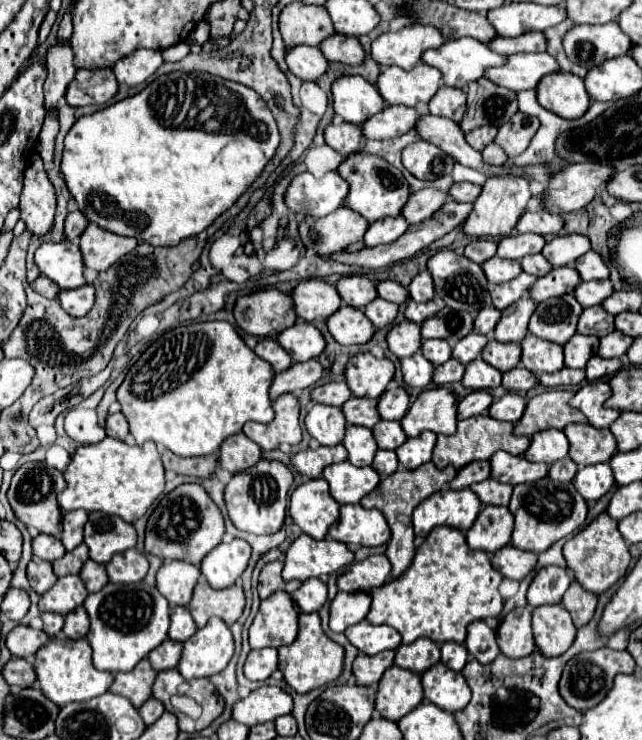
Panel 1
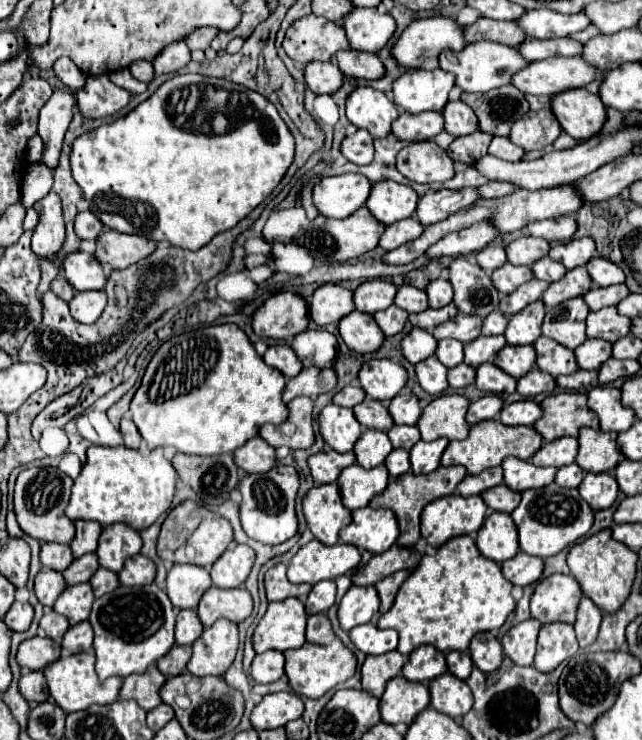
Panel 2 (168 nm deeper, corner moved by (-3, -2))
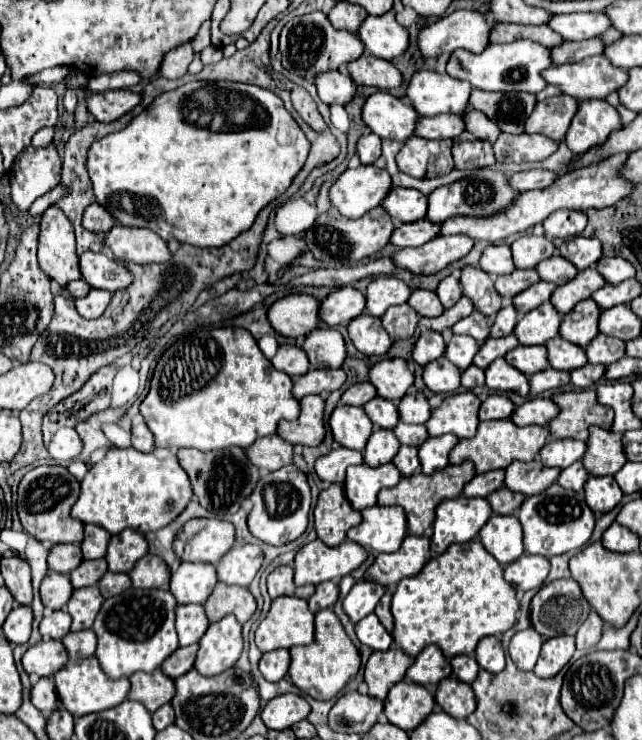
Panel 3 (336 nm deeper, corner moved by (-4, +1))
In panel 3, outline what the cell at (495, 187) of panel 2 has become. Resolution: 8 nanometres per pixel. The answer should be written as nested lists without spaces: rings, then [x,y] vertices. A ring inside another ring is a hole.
[[[527,170],[527,172],[515,172],[509,178],[509,186],[517,192],[525,192],[525,190],[533,190],[533,188],[547,188],[549,184],[553,184],[553,180],[555,180],[555,172]]]

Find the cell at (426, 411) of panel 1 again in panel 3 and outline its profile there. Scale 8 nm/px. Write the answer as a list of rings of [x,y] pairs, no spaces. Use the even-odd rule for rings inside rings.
[[[471,392],[449,396],[441,402],[439,408],[431,410],[425,428],[429,436],[455,434],[457,438],[473,438],[479,424],[477,418],[479,406],[481,406],[479,398]]]

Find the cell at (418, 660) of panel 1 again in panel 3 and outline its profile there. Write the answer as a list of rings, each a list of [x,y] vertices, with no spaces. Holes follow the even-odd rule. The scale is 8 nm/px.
[[[425,646],[423,652],[415,658],[413,666],[407,670],[407,678],[421,686],[439,684],[445,676],[451,676],[449,660],[437,646]]]

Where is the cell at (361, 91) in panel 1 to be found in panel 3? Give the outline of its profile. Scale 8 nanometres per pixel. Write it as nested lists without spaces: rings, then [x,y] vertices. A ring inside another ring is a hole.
[[[379,90],[365,100],[361,118],[379,138],[407,140],[413,134],[419,114],[409,102]]]

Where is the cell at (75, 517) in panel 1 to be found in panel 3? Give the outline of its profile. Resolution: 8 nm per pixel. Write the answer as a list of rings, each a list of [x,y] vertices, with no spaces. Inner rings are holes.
[[[85,524],[85,538],[81,542],[83,558],[103,558],[107,544],[109,544],[109,532],[105,528],[97,528],[93,524]]]

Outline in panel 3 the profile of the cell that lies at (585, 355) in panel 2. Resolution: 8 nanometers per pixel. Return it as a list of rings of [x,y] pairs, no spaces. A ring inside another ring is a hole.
[[[595,336],[589,346],[585,348],[587,352],[587,360],[589,364],[613,364],[619,358],[625,356],[625,342],[619,338],[611,338],[611,336]]]

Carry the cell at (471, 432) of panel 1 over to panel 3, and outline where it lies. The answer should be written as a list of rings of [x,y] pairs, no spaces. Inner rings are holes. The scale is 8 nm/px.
[[[509,418],[507,420],[481,422],[477,428],[477,434],[473,438],[457,442],[457,448],[453,448],[449,454],[449,464],[461,464],[465,460],[471,460],[475,464],[475,472],[483,474],[483,472],[489,472],[493,468],[507,468],[513,460],[531,462],[531,460],[535,460],[537,452],[545,446],[547,436],[549,436],[549,432],[543,426],[519,428]]]

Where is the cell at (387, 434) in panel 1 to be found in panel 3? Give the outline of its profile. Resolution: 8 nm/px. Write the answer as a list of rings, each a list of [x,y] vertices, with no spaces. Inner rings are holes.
[[[399,422],[393,428],[393,432],[401,444],[409,444],[409,446],[421,446],[423,440],[427,438],[427,430],[423,426],[417,426],[417,424]]]

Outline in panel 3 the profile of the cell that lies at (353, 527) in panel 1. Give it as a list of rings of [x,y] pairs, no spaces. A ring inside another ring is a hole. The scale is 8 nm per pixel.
[[[371,506],[363,512],[363,522],[347,532],[347,538],[369,546],[375,552],[399,550],[407,536],[407,520],[401,506]]]

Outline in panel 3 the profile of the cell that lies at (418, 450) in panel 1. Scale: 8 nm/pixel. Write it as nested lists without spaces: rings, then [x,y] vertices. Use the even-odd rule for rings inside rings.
[[[443,434],[443,436],[437,436],[437,438],[425,440],[417,448],[419,450],[419,460],[421,460],[421,470],[425,474],[433,474],[437,470],[443,470],[449,464],[447,456],[457,442],[459,442],[459,438],[453,436],[453,434]]]

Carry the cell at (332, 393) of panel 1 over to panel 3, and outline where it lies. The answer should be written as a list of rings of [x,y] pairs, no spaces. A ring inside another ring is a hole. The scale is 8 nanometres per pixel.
[[[359,382],[349,386],[343,396],[341,396],[341,404],[349,404],[349,406],[363,406],[369,398],[375,398],[377,392],[373,388],[373,384],[369,382]]]

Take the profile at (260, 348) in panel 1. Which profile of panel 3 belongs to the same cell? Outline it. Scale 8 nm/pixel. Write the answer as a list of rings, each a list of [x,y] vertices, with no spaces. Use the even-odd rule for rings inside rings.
[[[293,344],[279,346],[277,354],[271,358],[271,364],[277,370],[287,372],[289,376],[301,376],[305,370],[309,370],[309,360],[307,360],[305,352]]]

